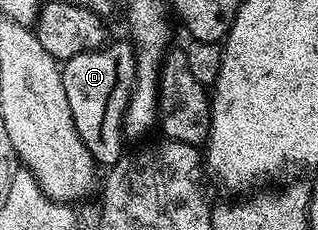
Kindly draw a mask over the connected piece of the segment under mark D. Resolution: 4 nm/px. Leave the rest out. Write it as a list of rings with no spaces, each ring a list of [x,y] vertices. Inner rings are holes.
[[[107,42],[97,51],[80,53],[65,60],[62,67],[64,97],[68,97],[68,109],[80,141],[88,149],[95,164],[114,164],[124,154],[122,122],[130,93],[134,90],[136,74],[136,52],[129,42]]]

